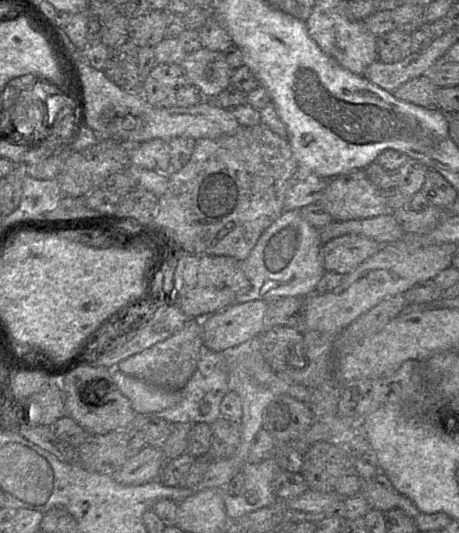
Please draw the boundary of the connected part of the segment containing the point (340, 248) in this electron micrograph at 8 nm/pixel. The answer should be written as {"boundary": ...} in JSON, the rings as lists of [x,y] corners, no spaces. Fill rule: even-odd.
{"boundary":[[[346,234],[321,247],[321,263],[325,271],[347,275],[364,260],[377,253],[382,245],[367,237]]]}

